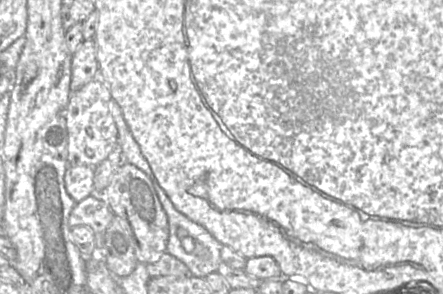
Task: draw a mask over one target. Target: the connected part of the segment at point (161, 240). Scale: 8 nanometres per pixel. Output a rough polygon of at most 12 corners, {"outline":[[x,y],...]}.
{"outline":[[124,161],[101,196],[129,223],[138,263],[166,252],[169,223],[146,173]]}

